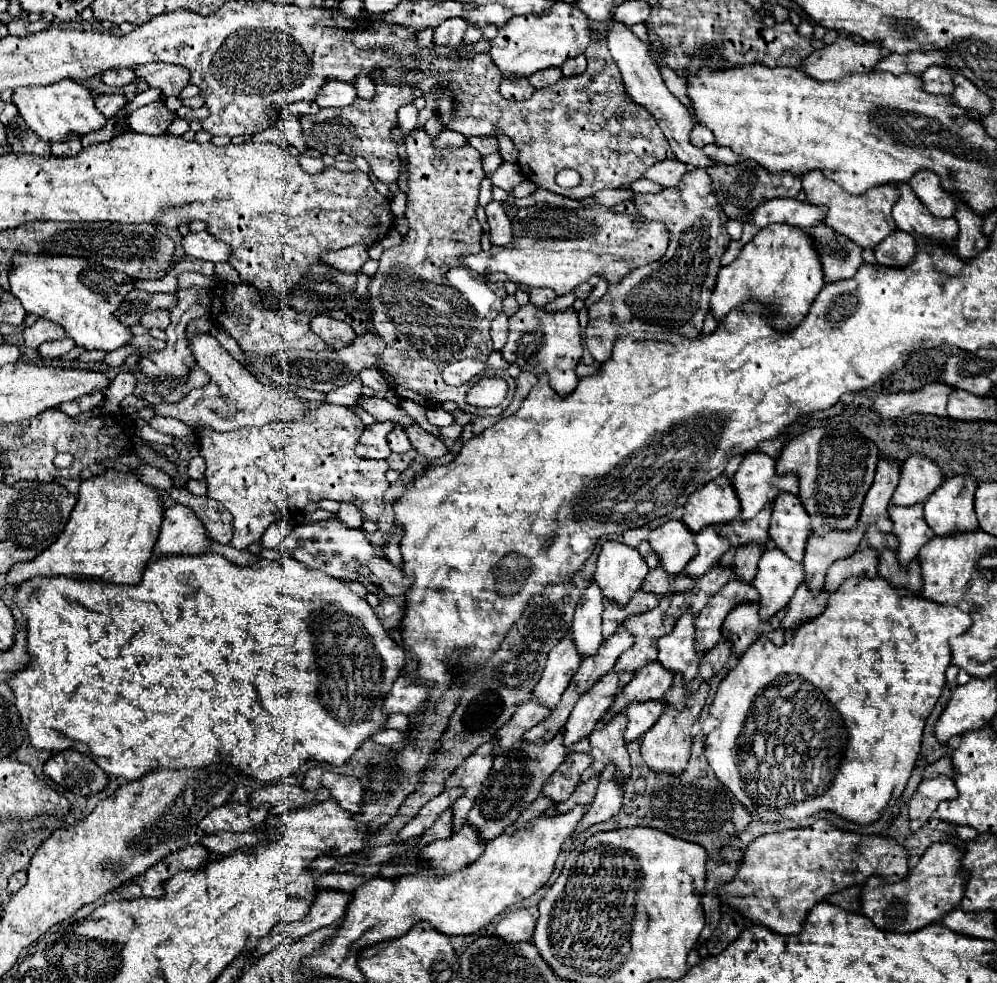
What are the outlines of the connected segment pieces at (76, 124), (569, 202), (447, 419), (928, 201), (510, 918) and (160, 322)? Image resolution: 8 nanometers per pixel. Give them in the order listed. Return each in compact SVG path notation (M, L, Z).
M64 79L46 87L30 87L30 89L16 89L12 95L12 103L18 107L18 113L26 121L26 125L38 133L44 141L62 141L70 133L86 135L94 129L100 129L106 123L106 117L96 109L92 91L86 89L82 83Z
M540 188L537 189L532 195L524 198L516 198L514 201L514 205L518 208L535 205L536 203L552 203L571 209L583 206L582 202L579 200L571 199Z
M442 407L428 409L426 417L428 417L428 421L430 421L432 425L436 425L436 427L448 427L448 425L454 425L454 423L456 423L454 417L452 417L448 411L444 411Z
M922 169L918 173L914 173L914 177L910 179L910 187L914 189L916 197L920 197L920 201L924 201L924 205L928 205L930 213L936 217L952 217L954 215L954 197L952 193L948 193L942 183L940 183L940 175L936 175L934 171Z
M516 907L508 911L496 925L496 935L504 941L528 941L536 927L536 911L530 907Z
M156 309L156 311L144 313L144 317L140 319L140 325L146 329L152 329L152 327L166 329L170 325L170 313L166 309Z

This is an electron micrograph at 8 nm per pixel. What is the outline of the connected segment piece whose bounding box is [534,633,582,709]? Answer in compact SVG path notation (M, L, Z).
M566 633L558 645L548 653L548 661L544 667L544 673L534 689L534 695L542 699L542 703L550 709L554 709L568 687L572 675L580 667L580 653L574 645L574 639L570 633Z

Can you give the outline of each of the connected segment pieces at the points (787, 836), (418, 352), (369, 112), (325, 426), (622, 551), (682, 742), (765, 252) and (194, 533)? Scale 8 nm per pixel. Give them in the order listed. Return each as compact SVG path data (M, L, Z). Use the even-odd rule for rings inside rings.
M818 819L812 827L798 827L798 829L786 829L782 833L770 833L754 839L746 853L744 861L736 873L736 877L720 889L720 899L736 907L746 919L752 923L766 925L772 931L778 931L782 935L798 935L802 931L802 925L810 913L810 909L826 899L830 893L842 891L852 885L864 883L870 875L878 873L884 877L888 883L900 881L908 875L910 865L908 865L908 851L906 847L890 837L882 835L862 835L862 833L852 833L844 831L838 827L832 827L826 819Z
M424 129L414 131L406 139L406 153L410 161L410 179L408 179L408 207L406 219L410 223L410 231L404 239L404 245L396 249L386 249L380 257L380 267L370 281L368 297L372 303L372 321L376 333L386 341L384 353L378 355L378 371L386 373L394 379L386 379L388 387L400 397L410 399L418 405L430 407L438 405L440 401L456 401L460 409L474 413L474 405L464 403L466 393L474 383L450 387L442 379L444 365L456 363L460 359L478 359L486 361L492 353L492 339L490 338L490 321L502 311L503 300L506 297L504 283L486 281L484 275L468 271L462 267L458 257L468 253L480 252L480 235L482 227L476 219L474 209L478 207L478 193L480 181L484 179L482 171L482 155L466 145L452 151L436 151L432 149L430 137Z
M376 77L376 99L374 101L364 101L356 99L352 105L342 107L342 109L320 109L314 115L304 115L300 117L302 123L302 133L308 143L308 147L318 149L324 155L354 155L354 157L364 157L372 173L386 185L394 183L400 173L400 163L398 163L398 147L390 139L390 129L396 125L398 109L406 103L412 103L414 95L412 89L396 87L396 85L384 85L380 77Z
M320 403L306 411L306 417L298 421L272 421L262 427L244 427L228 433L220 433L216 429L208 429L206 425L198 429L200 437L200 455L204 457L208 469L204 479L208 483L208 497L224 503L224 507L234 517L234 539L232 547L246 549L250 543L260 541L264 529L282 509L294 507L304 509L308 503L318 503L320 499L334 499L352 503L360 509L362 519L378 521L384 509L384 491L388 489L386 471L390 469L388 461L376 459L360 459L354 453L354 445L363 431L364 424L348 407Z
M606 541L598 555L598 567L594 573L604 597L626 605L634 591L642 587L648 573L648 565L638 549L620 541Z
M666 705L660 719L644 733L642 737L642 757L646 765L654 771L666 771L666 773L682 773L686 769L688 757L690 757L690 743L692 743L692 725L696 721L694 709L684 707L682 711L676 711L676 707Z
M766 225L754 235L750 243L742 247L740 255L730 265L720 269L710 301L710 311L718 321L722 321L726 313L738 307L742 301L758 299L760 303L774 305L780 317L774 321L774 327L786 331L796 327L798 321L804 319L822 287L824 271L814 239L800 227Z
M172 505L164 511L160 537L154 545L154 555L198 555L210 547L208 533L198 515L186 505Z

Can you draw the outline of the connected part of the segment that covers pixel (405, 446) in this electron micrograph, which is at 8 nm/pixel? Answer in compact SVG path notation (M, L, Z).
M396 425L390 433L388 433L388 445L394 453L408 453L412 451L412 445L404 433L404 429L400 425Z

